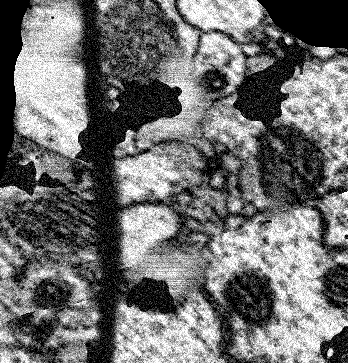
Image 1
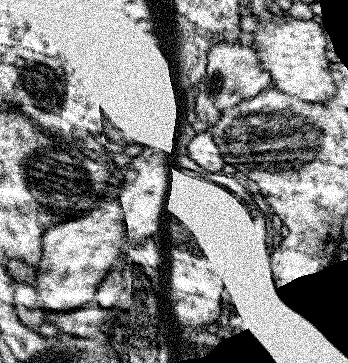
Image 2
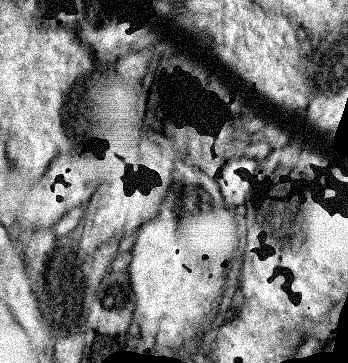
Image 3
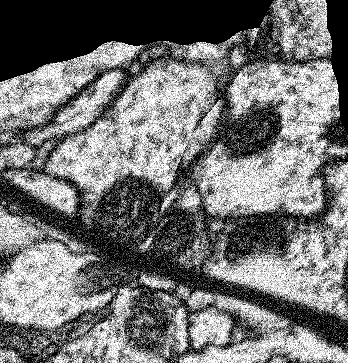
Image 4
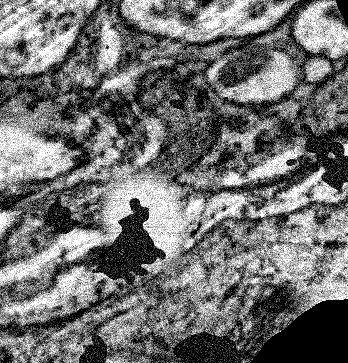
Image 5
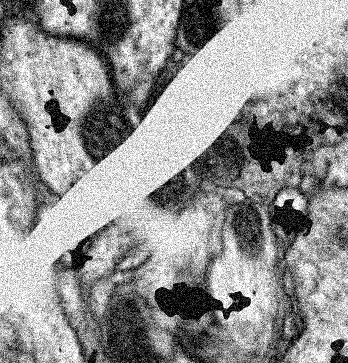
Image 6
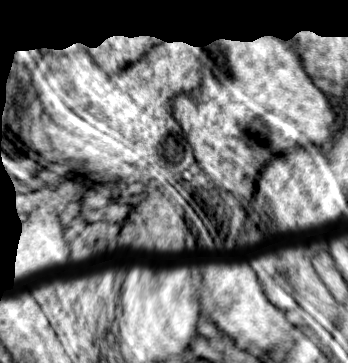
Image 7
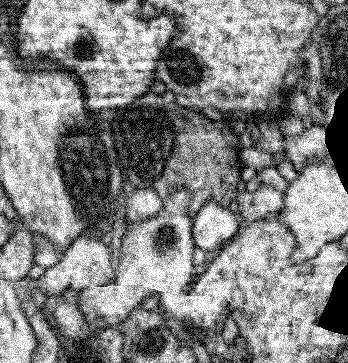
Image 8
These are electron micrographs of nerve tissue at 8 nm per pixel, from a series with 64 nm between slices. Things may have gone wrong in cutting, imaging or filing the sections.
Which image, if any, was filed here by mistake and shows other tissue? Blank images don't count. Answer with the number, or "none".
5

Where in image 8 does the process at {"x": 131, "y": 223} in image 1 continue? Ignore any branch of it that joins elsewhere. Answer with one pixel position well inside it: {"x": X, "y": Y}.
{"x": 11, "y": 264}

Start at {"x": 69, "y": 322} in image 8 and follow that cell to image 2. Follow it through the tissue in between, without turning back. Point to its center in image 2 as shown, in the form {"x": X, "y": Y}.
{"x": 86, "y": 321}

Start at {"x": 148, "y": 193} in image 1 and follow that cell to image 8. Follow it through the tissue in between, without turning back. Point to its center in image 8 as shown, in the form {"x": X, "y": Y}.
{"x": 87, "y": 266}

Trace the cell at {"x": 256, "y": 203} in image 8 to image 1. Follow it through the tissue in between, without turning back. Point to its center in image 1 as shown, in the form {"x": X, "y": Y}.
{"x": 218, "y": 60}

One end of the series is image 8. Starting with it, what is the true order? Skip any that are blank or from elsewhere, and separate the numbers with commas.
8, 7, 6, 4, 3, 2, 1

